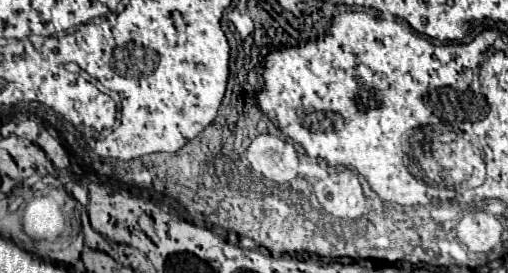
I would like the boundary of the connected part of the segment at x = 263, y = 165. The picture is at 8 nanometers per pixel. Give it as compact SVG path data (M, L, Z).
M265 133L251 141L247 149L251 169L275 183L287 183L299 173L299 157L295 145L277 135Z

